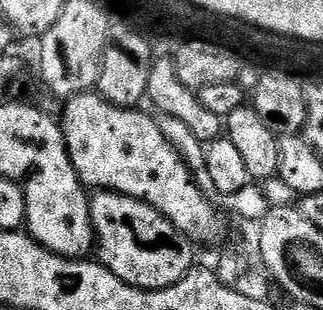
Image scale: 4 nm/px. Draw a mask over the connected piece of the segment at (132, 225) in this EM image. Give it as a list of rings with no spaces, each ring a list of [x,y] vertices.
[[[98,191],[90,198],[90,214],[94,224],[97,260],[108,271],[112,271],[112,275],[124,279],[124,283],[137,289],[163,289],[180,283],[180,279],[184,279],[184,275],[188,275],[188,271],[195,268],[195,242],[185,237],[163,213],[156,211],[156,207],[123,193]]]

